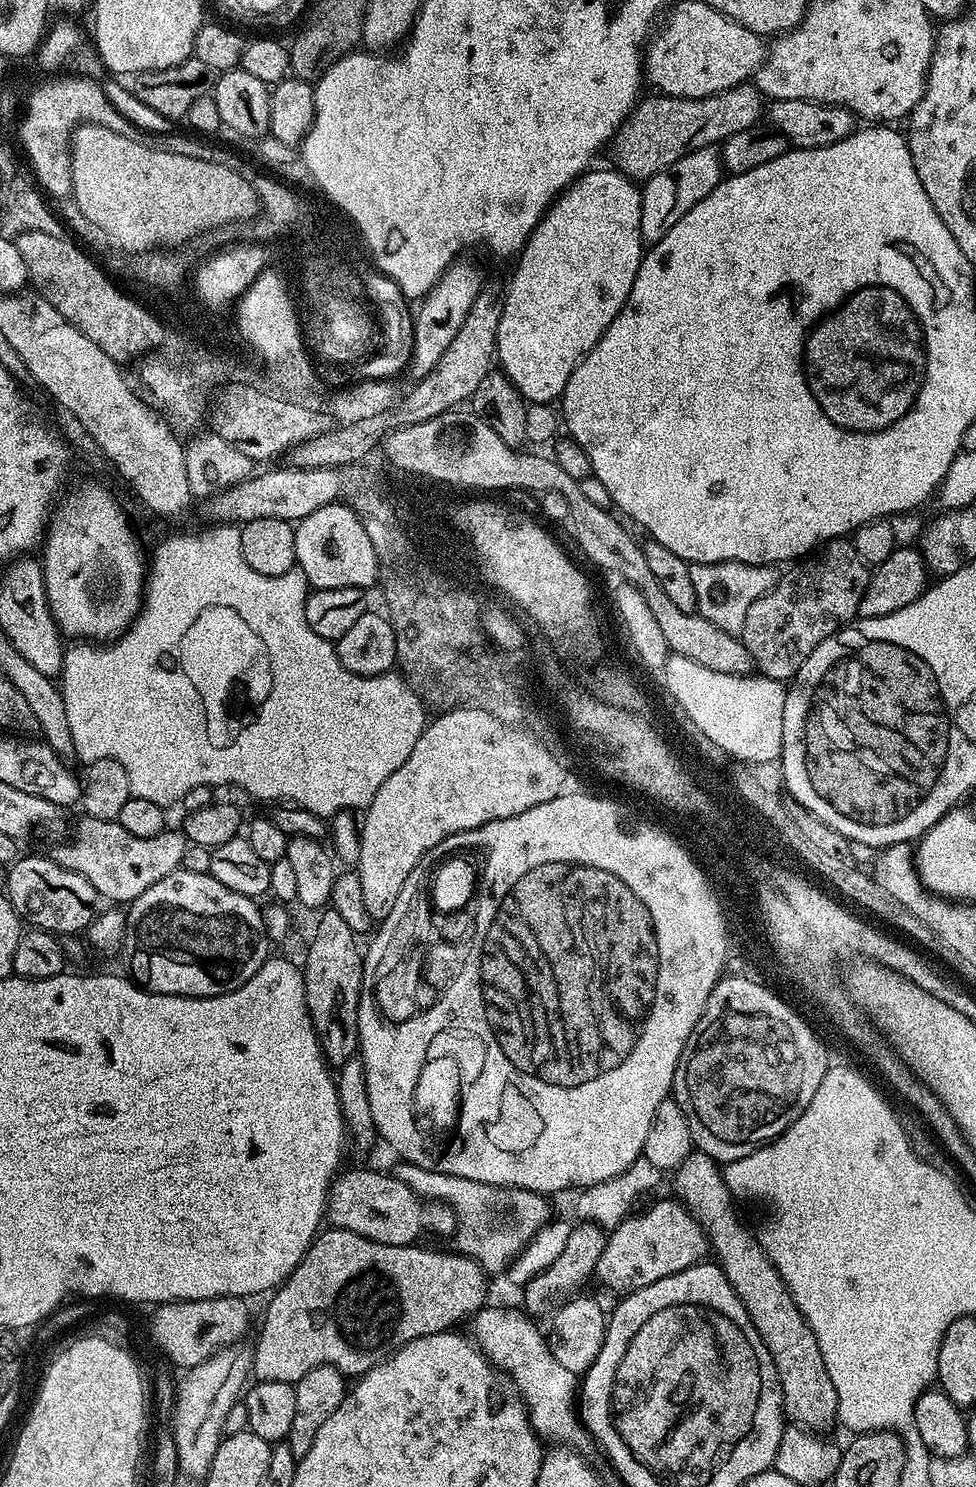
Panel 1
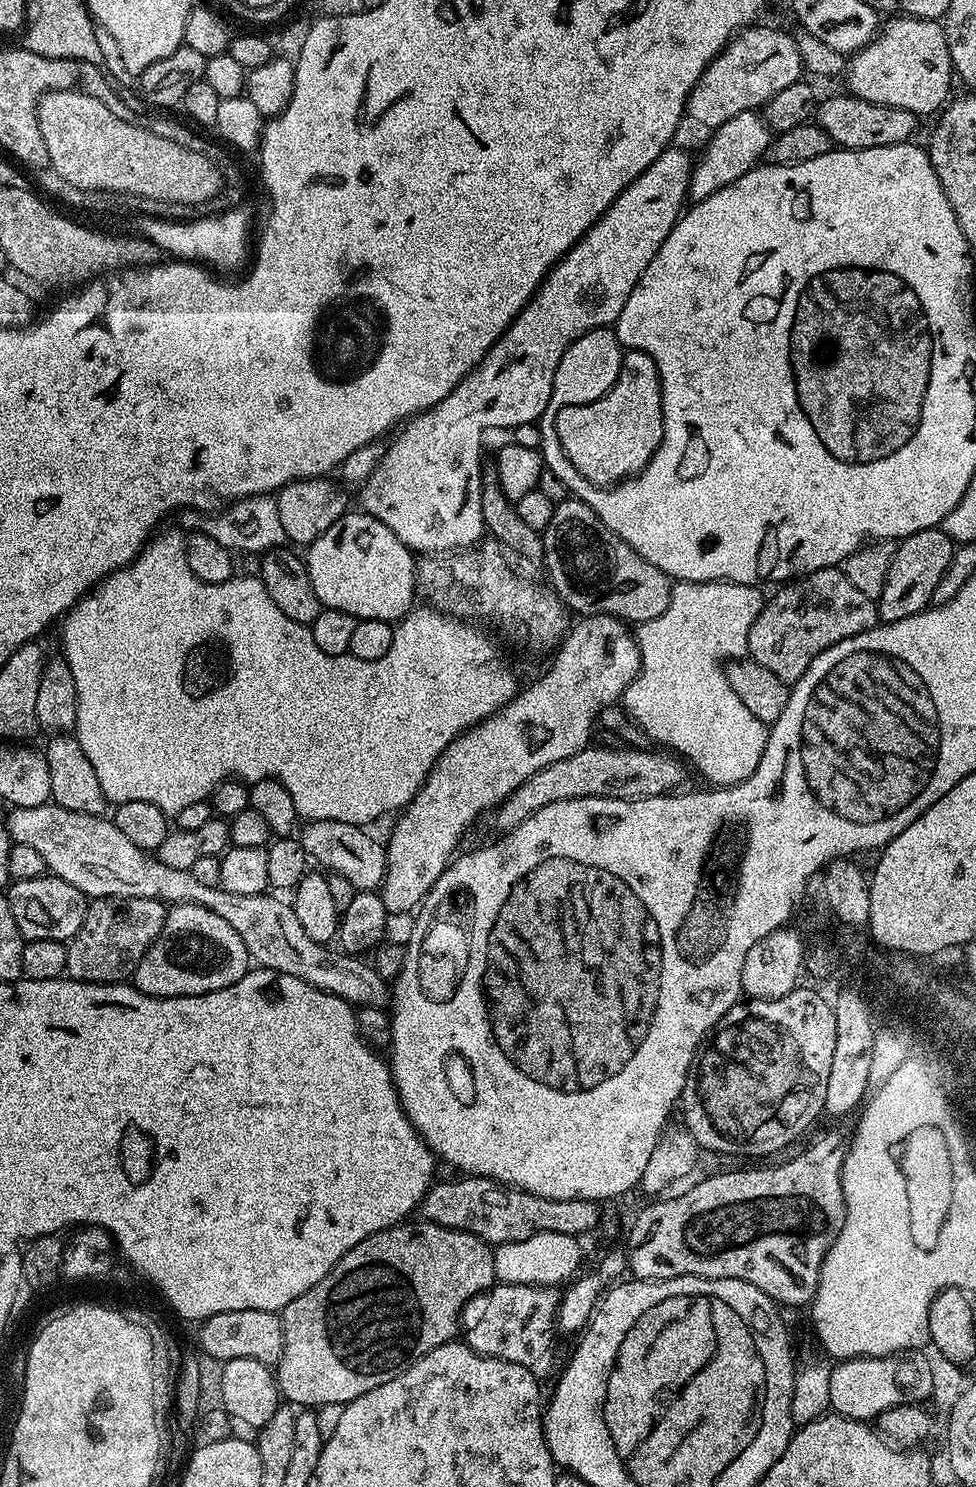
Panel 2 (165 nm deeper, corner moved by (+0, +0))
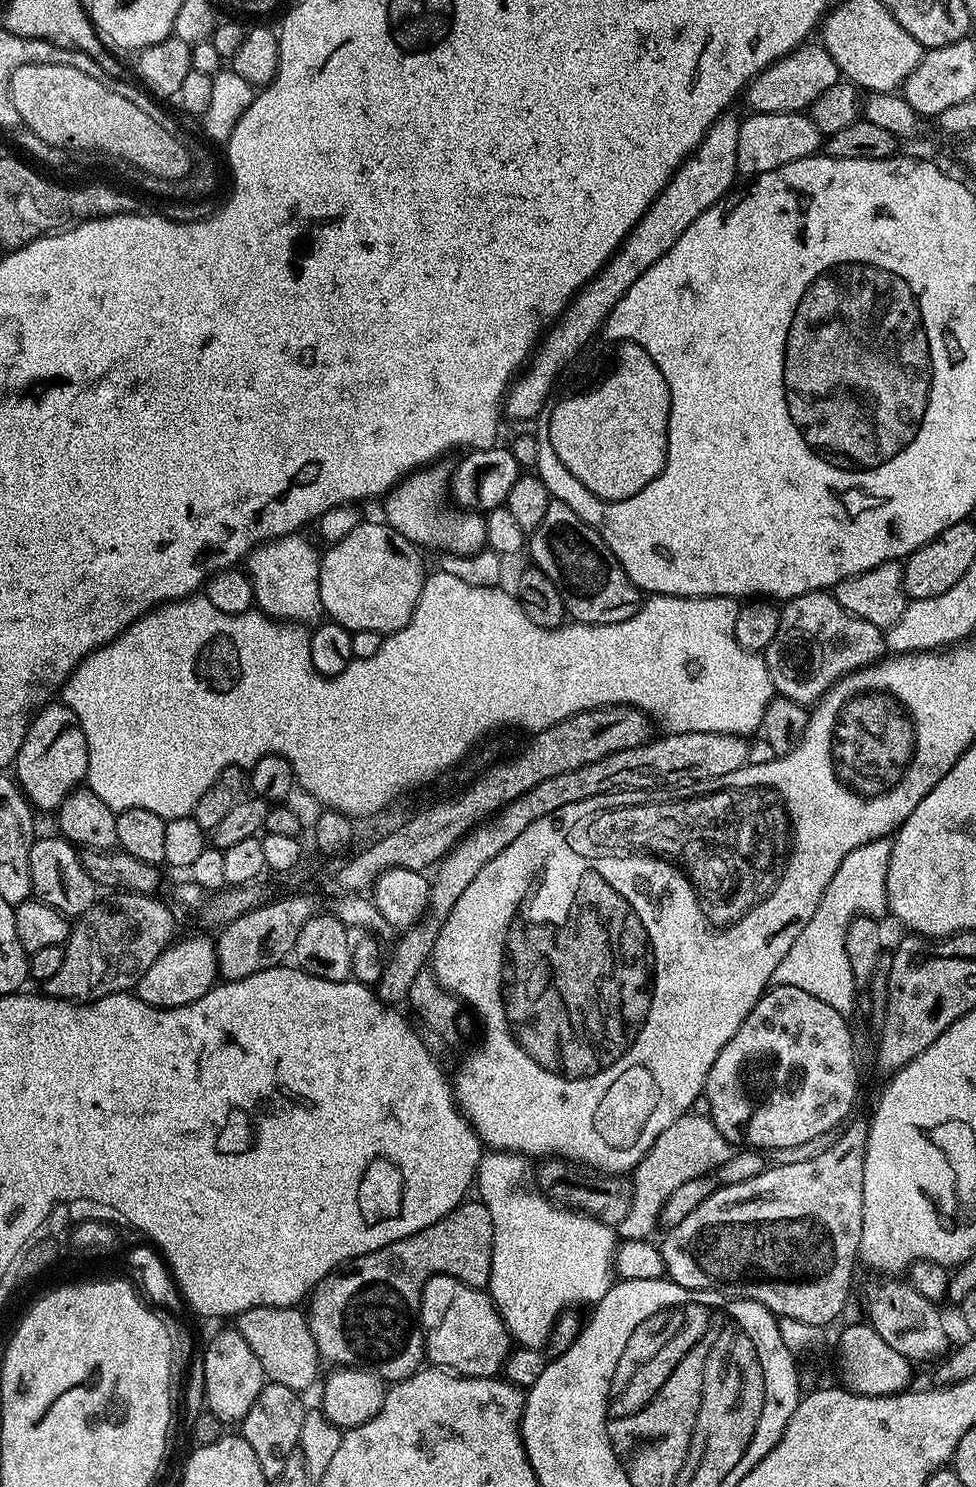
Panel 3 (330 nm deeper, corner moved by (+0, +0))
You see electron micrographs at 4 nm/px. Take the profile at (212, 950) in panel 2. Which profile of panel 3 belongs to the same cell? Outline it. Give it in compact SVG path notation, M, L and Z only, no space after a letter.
M194 936L180 943L179 941L173 942L152 963L150 970L142 974L142 978L136 983L134 992L142 1002L155 1008L186 1006L202 998L202 994L206 994L214 987L218 980L217 966L216 945L211 939Z

